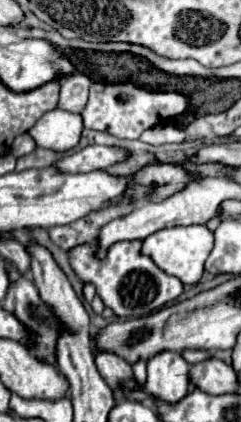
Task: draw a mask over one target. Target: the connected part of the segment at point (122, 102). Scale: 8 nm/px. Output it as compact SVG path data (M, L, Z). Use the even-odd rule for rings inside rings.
M92 82L90 98L88 98L86 108L82 110L82 118L84 118L86 128L110 132L118 138L140 138L140 134L146 128L182 114L186 110L186 106L188 106L186 96L176 94L176 92L148 92L134 84Z

